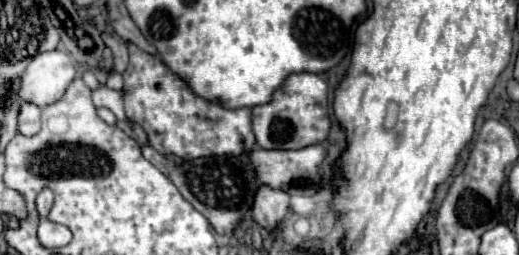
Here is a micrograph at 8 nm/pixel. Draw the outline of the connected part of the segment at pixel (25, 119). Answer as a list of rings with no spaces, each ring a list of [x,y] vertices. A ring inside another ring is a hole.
[[[23,103],[19,109],[19,117],[17,117],[17,125],[19,125],[19,133],[21,135],[35,135],[37,129],[41,127],[41,109],[33,103]]]

